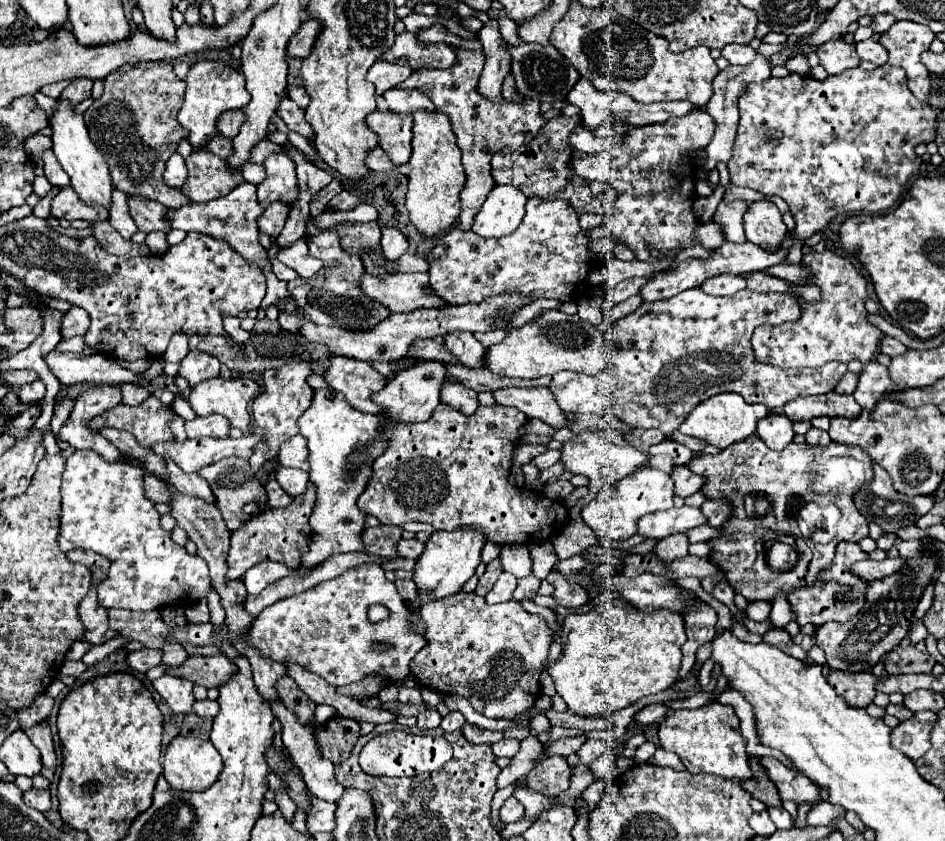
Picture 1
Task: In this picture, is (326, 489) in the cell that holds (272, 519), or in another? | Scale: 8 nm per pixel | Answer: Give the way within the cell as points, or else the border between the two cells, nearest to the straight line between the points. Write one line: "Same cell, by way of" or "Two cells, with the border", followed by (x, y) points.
Two cells, with the border (299, 569), (301, 556), (308, 552), (309, 549), (310, 535), (312, 535), (309, 520), (317, 499), (317, 487), (314, 487), (314, 482), (310, 481)

